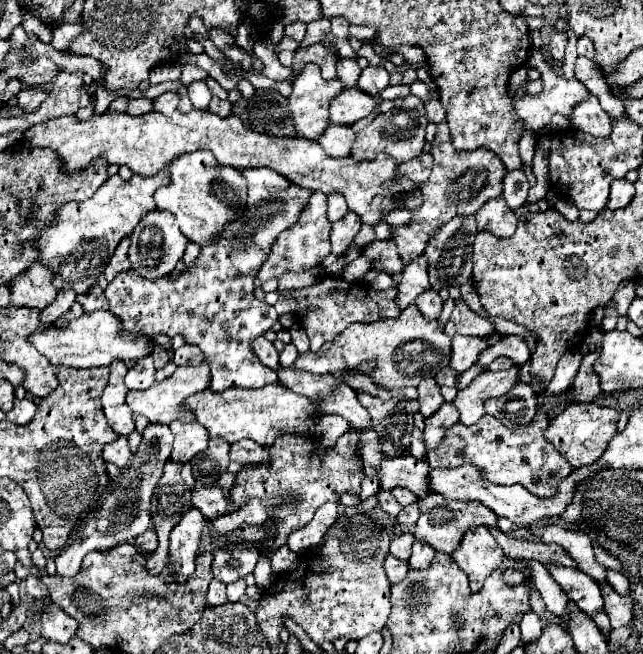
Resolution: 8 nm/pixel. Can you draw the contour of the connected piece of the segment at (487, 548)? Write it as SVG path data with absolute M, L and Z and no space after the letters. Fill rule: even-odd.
M481 526L463 536L457 552L453 552L451 558L467 574L469 588L477 592L483 586L483 580L489 576L489 572L501 566L503 550L499 548L489 528Z

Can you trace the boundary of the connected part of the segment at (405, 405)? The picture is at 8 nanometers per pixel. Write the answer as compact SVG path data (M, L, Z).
M357 392L357 398L371 416L373 430L379 434L381 452L385 454L385 458L407 454L413 416L419 412L417 400L393 398L385 402L365 392Z

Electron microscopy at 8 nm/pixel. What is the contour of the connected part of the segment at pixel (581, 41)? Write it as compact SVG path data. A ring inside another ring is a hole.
M587 37L578 38L576 49L577 49L578 56L584 56L592 60L595 57L596 53L595 53L593 43Z

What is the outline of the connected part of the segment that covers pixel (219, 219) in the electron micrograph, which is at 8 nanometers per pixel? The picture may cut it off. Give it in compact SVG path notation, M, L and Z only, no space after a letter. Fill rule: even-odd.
M211 152L185 154L173 160L173 164L169 164L169 168L165 170L169 170L173 182L155 192L157 208L171 212L179 220L181 232L199 246L211 244L217 236L221 236L225 224L237 220L247 206L245 178L237 168L225 168L217 164ZM237 202L239 202L239 208L237 208Z

